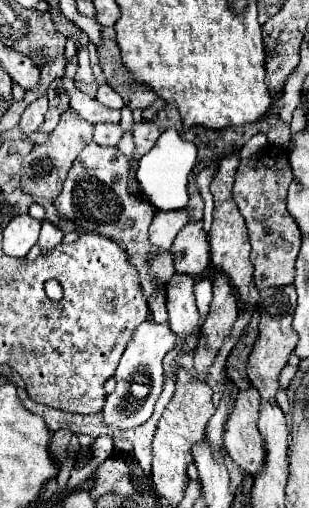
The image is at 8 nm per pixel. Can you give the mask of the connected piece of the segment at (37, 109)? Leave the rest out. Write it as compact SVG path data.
M39 97L35 99L21 115L21 121L19 121L19 127L25 131L25 133L31 133L35 129L41 127L41 123L45 121L45 113L47 113L47 97Z

